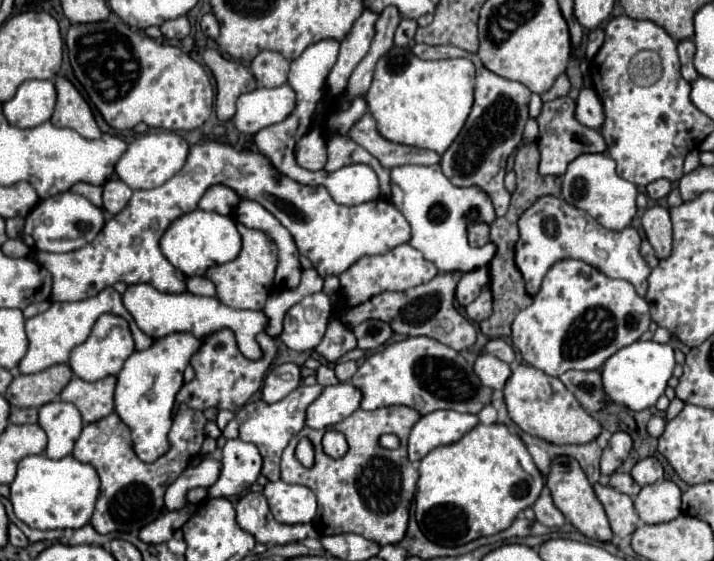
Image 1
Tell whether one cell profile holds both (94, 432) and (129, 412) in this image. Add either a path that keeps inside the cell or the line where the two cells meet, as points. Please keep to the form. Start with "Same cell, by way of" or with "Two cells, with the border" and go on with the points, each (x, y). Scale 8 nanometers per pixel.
Two cells, with the border (114, 412), (119, 415), (123, 423), (131, 430), (132, 448), (135, 455), (141, 461), (151, 463)

